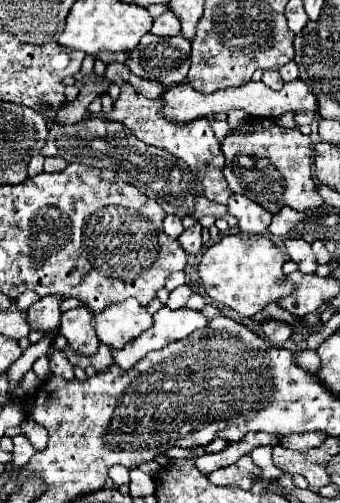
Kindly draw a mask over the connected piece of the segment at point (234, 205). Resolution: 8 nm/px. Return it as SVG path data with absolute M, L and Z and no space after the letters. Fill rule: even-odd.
M234 195L228 201L228 211L238 219L238 227L244 235L264 235L272 223L272 215L244 195Z

